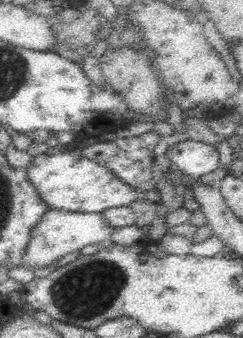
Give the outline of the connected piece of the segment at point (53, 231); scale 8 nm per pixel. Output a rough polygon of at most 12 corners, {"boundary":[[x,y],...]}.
{"boundary":[[50,208],[30,233],[38,273],[86,245],[110,243],[103,213]]}

